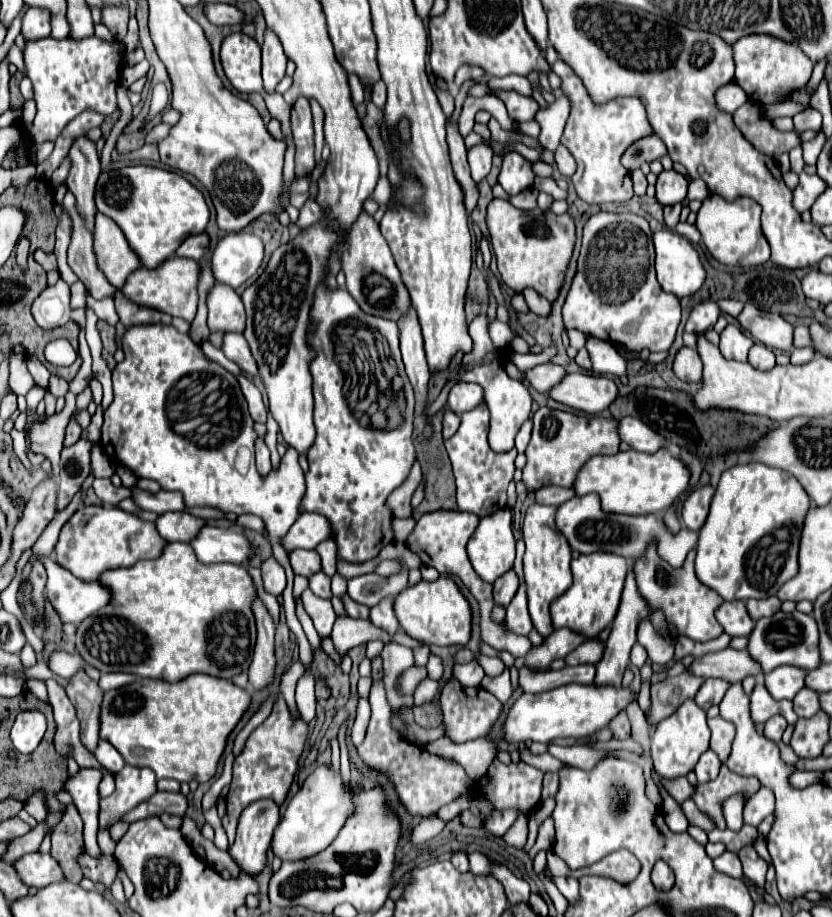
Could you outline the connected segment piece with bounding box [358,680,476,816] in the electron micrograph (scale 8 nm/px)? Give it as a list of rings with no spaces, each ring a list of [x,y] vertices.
[[[382,680],[372,682],[370,706],[372,706],[372,720],[370,720],[368,734],[366,734],[364,742],[358,746],[358,754],[366,764],[370,764],[370,766],[374,766],[374,768],[378,768],[378,770],[382,770],[382,772],[386,772],[390,776],[390,780],[394,782],[396,792],[400,796],[400,802],[406,806],[406,810],[410,814],[436,816],[436,812],[442,806],[454,802],[462,794],[474,792],[476,782],[466,774],[466,770],[456,760],[446,760],[442,756],[428,754],[426,750],[422,752],[420,746],[402,740],[390,728],[392,708],[390,708],[390,704],[386,700]]]

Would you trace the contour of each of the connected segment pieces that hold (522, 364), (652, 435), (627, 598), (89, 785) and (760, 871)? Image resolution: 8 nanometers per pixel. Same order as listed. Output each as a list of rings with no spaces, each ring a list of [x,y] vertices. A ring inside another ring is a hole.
[[[554,346],[542,350],[540,354],[518,354],[518,352],[514,352],[514,354],[512,354],[512,362],[514,362],[522,372],[528,372],[528,370],[532,370],[532,368],[548,362],[554,354],[556,354]]]
[[[626,416],[618,422],[618,436],[622,442],[630,444],[630,448],[638,450],[638,452],[656,452],[660,446],[666,446],[664,438],[660,438],[660,434],[656,434],[652,428],[644,426],[644,422],[640,422],[638,418]]]
[[[630,570],[628,578],[626,578],[624,592],[622,592],[622,602],[620,602],[618,614],[616,614],[614,624],[612,624],[612,632],[610,632],[610,636],[606,640],[604,658],[596,664],[596,678],[594,678],[596,686],[614,686],[614,688],[622,686],[622,676],[624,676],[626,666],[630,662],[630,650],[636,644],[636,628],[638,628],[642,618],[648,618],[648,606],[646,606],[644,598],[640,598],[640,594],[636,590],[636,582],[632,578],[632,570]]]
[[[80,768],[76,774],[64,780],[64,790],[70,792],[72,800],[80,804],[78,812],[84,820],[84,844],[90,856],[98,856],[100,848],[96,842],[98,834],[98,784],[102,780],[102,770]]]
[[[744,846],[744,848],[738,852],[738,856],[740,856],[742,866],[744,866],[744,876],[748,876],[758,888],[764,888],[768,862],[766,862],[764,858],[760,858],[752,846]]]

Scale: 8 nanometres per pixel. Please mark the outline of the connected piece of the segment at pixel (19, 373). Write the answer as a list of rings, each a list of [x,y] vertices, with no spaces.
[[[14,354],[12,362],[10,362],[10,388],[12,388],[12,392],[26,394],[34,386],[36,386],[36,382],[30,376],[30,372],[26,370],[24,358],[20,358],[18,354]]]

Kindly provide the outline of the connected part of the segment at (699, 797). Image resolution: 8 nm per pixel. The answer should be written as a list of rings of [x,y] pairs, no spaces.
[[[722,768],[720,776],[716,780],[712,780],[708,784],[698,784],[692,800],[696,802],[700,812],[704,812],[708,818],[714,820],[718,830],[726,830],[726,822],[724,822],[724,816],[720,810],[720,802],[732,794],[738,794],[738,792],[744,792],[748,798],[758,788],[760,788],[758,778],[754,778],[754,776],[744,778],[744,776],[740,776],[728,768]]]

